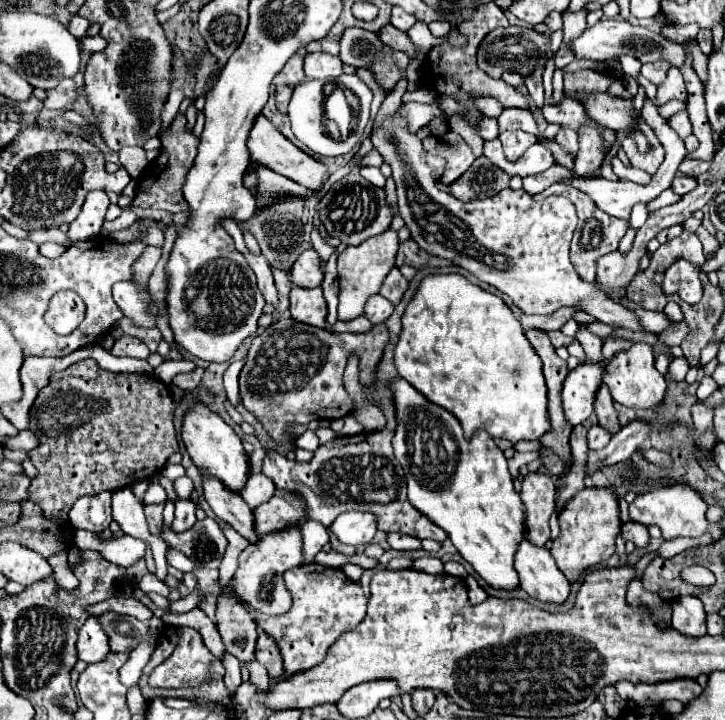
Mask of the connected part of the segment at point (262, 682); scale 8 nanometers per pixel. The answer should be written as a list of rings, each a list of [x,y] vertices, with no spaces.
[[[249,661],[243,662],[242,665],[249,670],[250,680],[258,689],[266,690],[268,688],[270,678],[266,668],[262,664],[257,661]]]

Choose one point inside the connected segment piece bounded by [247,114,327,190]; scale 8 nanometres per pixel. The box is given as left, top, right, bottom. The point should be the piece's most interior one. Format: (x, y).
(267, 145)

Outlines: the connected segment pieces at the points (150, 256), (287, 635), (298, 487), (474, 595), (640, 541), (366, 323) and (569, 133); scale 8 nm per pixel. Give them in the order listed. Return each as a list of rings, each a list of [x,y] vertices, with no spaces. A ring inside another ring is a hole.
[[[147,248],[147,254],[143,254],[143,258],[139,258],[139,262],[135,264],[135,282],[143,282],[143,286],[147,286],[147,280],[155,268],[155,264],[161,258],[161,248]]]
[[[321,564],[291,568],[283,574],[283,582],[293,598],[289,612],[279,616],[265,616],[249,604],[245,604],[245,608],[253,614],[257,626],[263,628],[263,632],[277,642],[283,656],[285,674],[293,676],[301,670],[317,666],[325,658],[327,648],[363,620],[367,610],[367,598],[363,596],[361,586],[349,580],[339,568],[327,568]]]
[[[391,430],[361,432],[355,436],[339,436],[327,444],[321,444],[315,450],[311,462],[289,460],[287,456],[267,450],[263,460],[263,474],[273,480],[277,488],[293,492],[305,502],[307,518],[319,520],[329,526],[339,514],[347,510],[369,510],[377,520],[377,528],[383,532],[401,532],[411,534],[421,540],[431,538],[443,542],[447,538],[445,530],[433,524],[427,516],[419,514],[409,500],[405,490],[405,474],[399,462],[395,462],[391,450]],[[361,498],[367,498],[361,504]]]
[[[467,576],[465,582],[467,582],[467,588],[469,588],[469,600],[471,600],[471,604],[479,604],[479,602],[483,602],[487,598],[487,592],[477,584],[477,580],[473,576]]]
[[[625,522],[621,528],[621,536],[623,536],[623,540],[633,540],[637,548],[647,546],[647,542],[649,542],[647,528],[637,524],[637,522]]]
[[[359,316],[351,322],[337,322],[335,326],[331,326],[331,330],[335,332],[351,332],[351,333],[363,333],[369,331],[373,327],[367,316]]]
[[[561,128],[561,132],[555,136],[555,142],[569,150],[573,156],[577,154],[577,132],[571,128]]]

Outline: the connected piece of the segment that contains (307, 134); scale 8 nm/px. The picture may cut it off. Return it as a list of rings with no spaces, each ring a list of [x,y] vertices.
[[[305,80],[301,84],[295,86],[291,102],[289,102],[289,120],[291,120],[291,130],[295,134],[297,140],[301,140],[309,150],[313,150],[319,156],[339,156],[339,154],[347,154],[353,150],[353,146],[359,142],[361,134],[351,134],[345,142],[335,142],[333,138],[329,138],[327,130],[323,128],[323,88],[327,82],[323,80]]]

